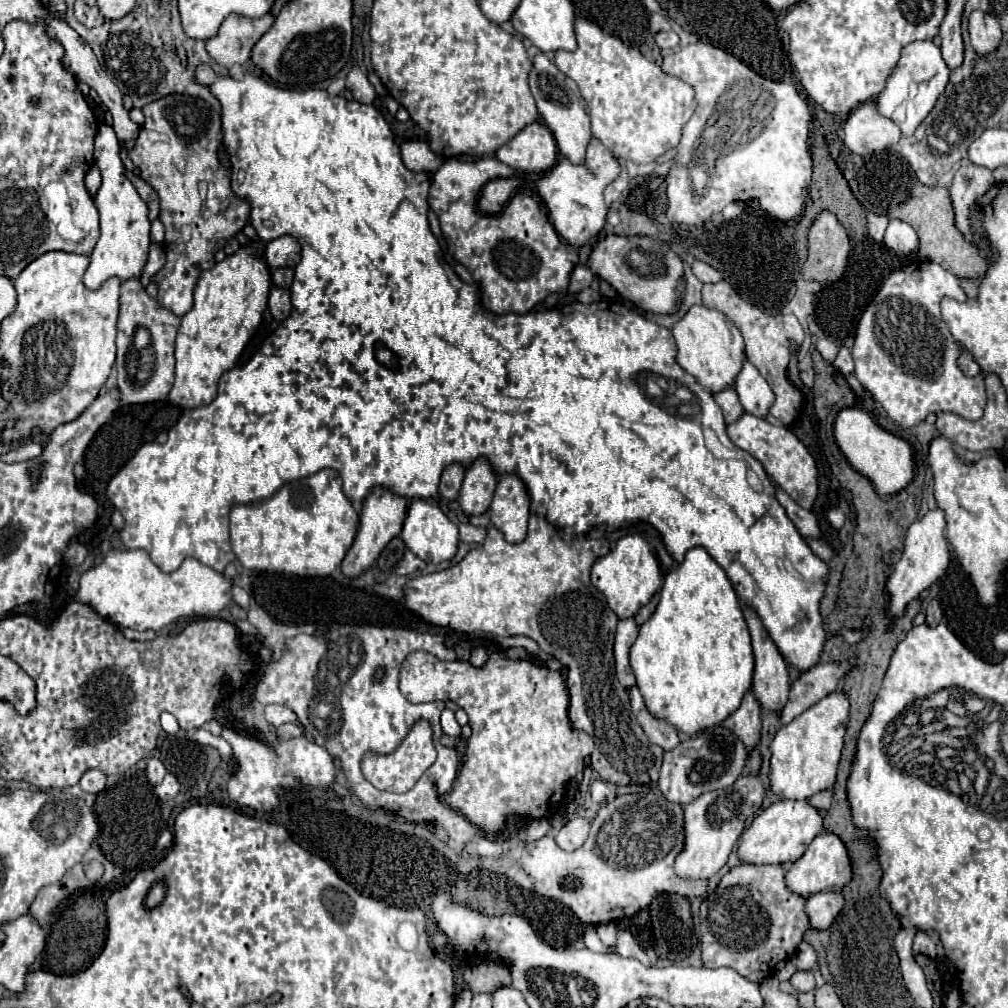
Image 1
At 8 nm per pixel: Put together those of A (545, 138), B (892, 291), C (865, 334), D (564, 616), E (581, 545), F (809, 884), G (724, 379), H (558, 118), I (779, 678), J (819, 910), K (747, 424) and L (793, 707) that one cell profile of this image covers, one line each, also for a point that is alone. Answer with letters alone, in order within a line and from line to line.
A
B C
D E
F
G
H
I
J
K
L

